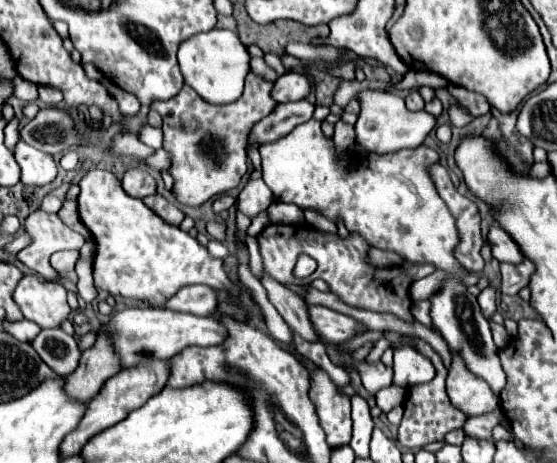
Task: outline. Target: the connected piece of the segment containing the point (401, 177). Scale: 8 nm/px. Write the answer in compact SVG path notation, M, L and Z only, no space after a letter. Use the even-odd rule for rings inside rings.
M309 120L305 124L299 124L293 132L277 140L275 144L265 144L259 148L261 160L263 160L263 182L271 188L277 200L281 202L293 202L299 208L317 208L331 220L337 220L337 216L343 218L349 232L359 232L371 246L381 250L391 250L409 262L431 262L437 270L451 272L455 276L463 276L463 266L451 256L453 246L459 242L455 220L445 206L445 202L439 198L429 174L427 166L437 162L439 156L435 150L427 146L419 146L413 150L399 150L391 154L369 154L367 160L353 158L349 152L341 156L341 162L335 160L335 148L333 140L325 138L321 132L321 124L317 120Z

